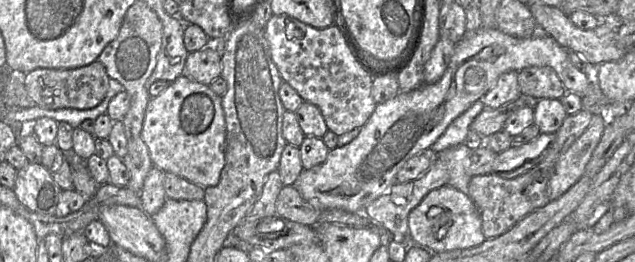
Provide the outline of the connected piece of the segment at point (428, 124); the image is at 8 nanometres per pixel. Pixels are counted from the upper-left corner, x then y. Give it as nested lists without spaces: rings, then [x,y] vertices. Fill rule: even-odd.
[[[481,27],[479,30],[475,32],[465,32],[463,38],[455,44],[454,52],[449,62],[447,69],[445,70],[443,76],[435,83],[432,84],[424,84],[418,87],[415,90],[409,92],[399,92],[394,98],[387,100],[383,103],[378,103],[376,108],[368,121],[361,127],[361,130],[358,136],[353,139],[348,144],[342,147],[336,147],[334,149],[329,150],[329,153],[326,157],[326,160],[311,168],[311,169],[303,169],[300,176],[296,180],[294,186],[299,191],[301,196],[304,200],[306,200],[309,204],[319,210],[326,210],[326,209],[342,209],[348,212],[363,212],[365,207],[373,202],[375,199],[380,197],[384,194],[391,186],[397,183],[396,175],[398,171],[403,167],[403,165],[414,155],[418,154],[419,152],[430,148],[436,140],[443,134],[446,128],[455,120],[458,116],[464,113],[471,105],[473,105],[476,101],[480,100],[494,85],[496,84],[498,78],[510,71],[519,72],[522,69],[537,66],[537,67],[551,67],[559,78],[561,79],[565,89],[567,92],[574,92],[582,96],[582,98],[587,95],[588,92],[591,91],[591,87],[595,86],[593,77],[591,75],[587,75],[584,71],[576,68],[570,60],[569,51],[562,47],[557,41],[555,41],[549,35],[544,33],[539,33],[534,37],[520,39],[515,38],[510,35],[507,35],[501,32],[497,27],[494,28],[484,28]]]

